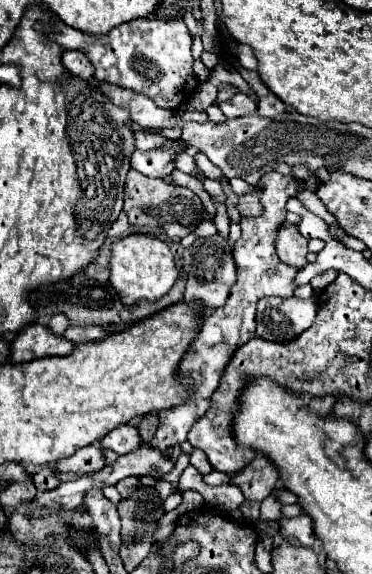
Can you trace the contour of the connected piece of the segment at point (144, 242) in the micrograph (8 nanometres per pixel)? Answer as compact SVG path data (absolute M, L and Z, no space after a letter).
M128 235L112 245L110 259L110 283L116 289L120 301L128 307L138 301L156 301L168 295L174 283L180 279L180 269L174 263L168 243L154 235Z

